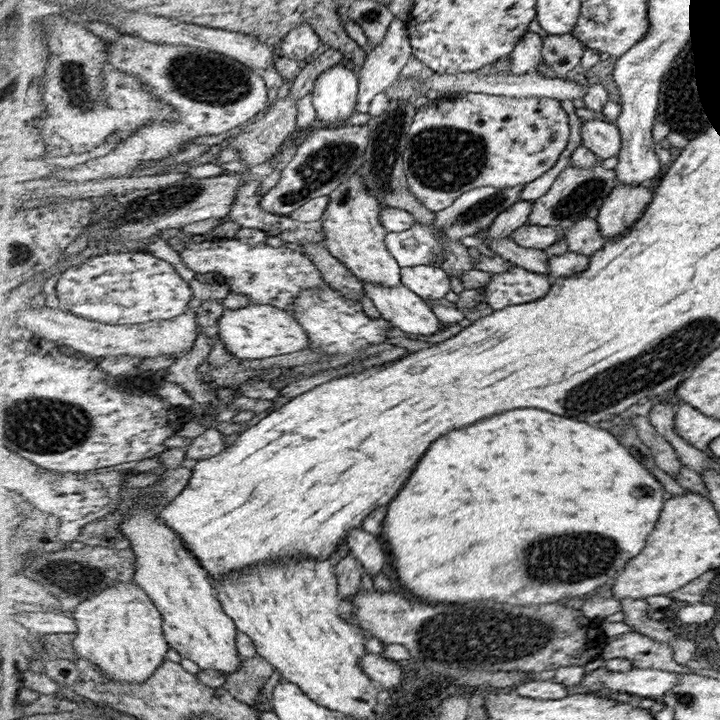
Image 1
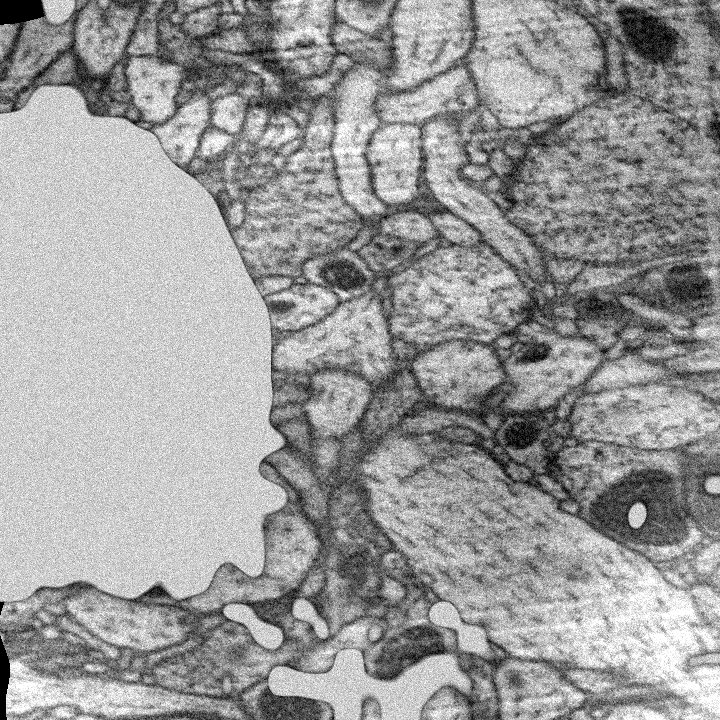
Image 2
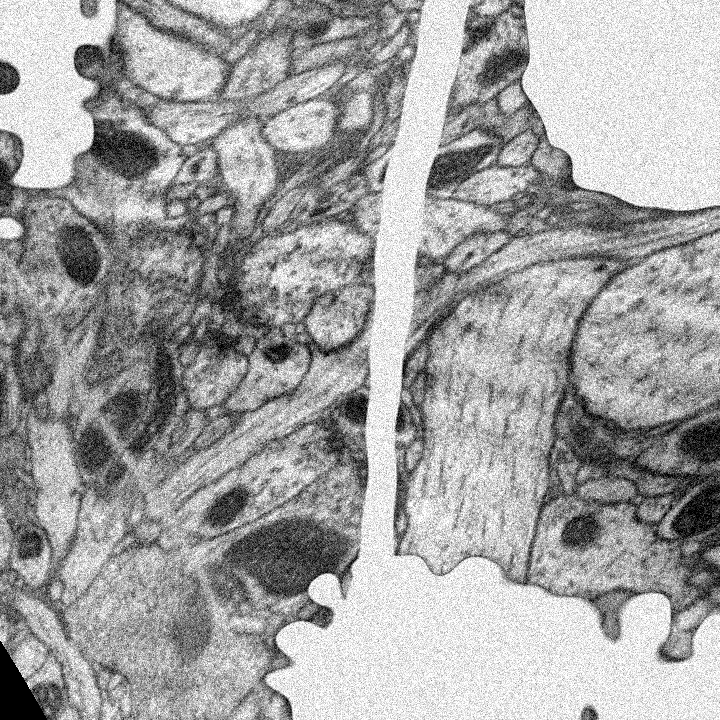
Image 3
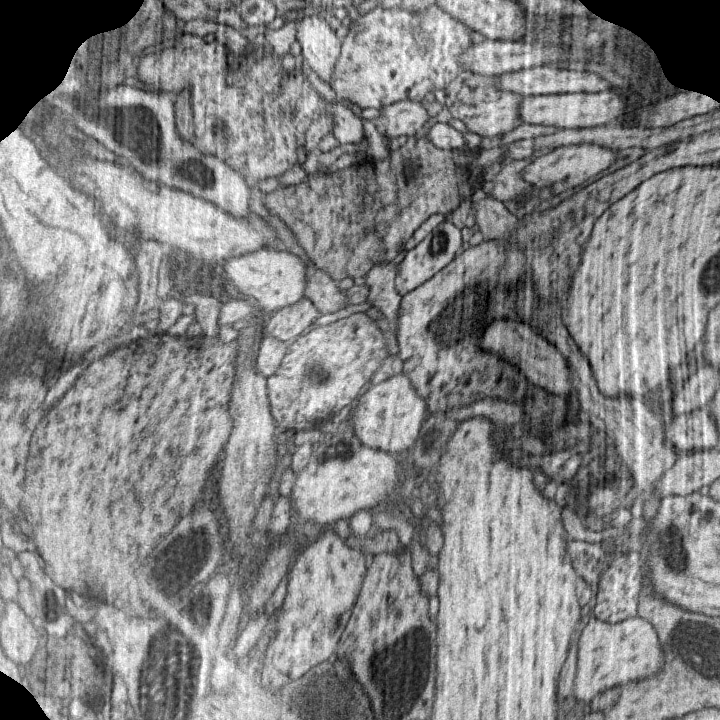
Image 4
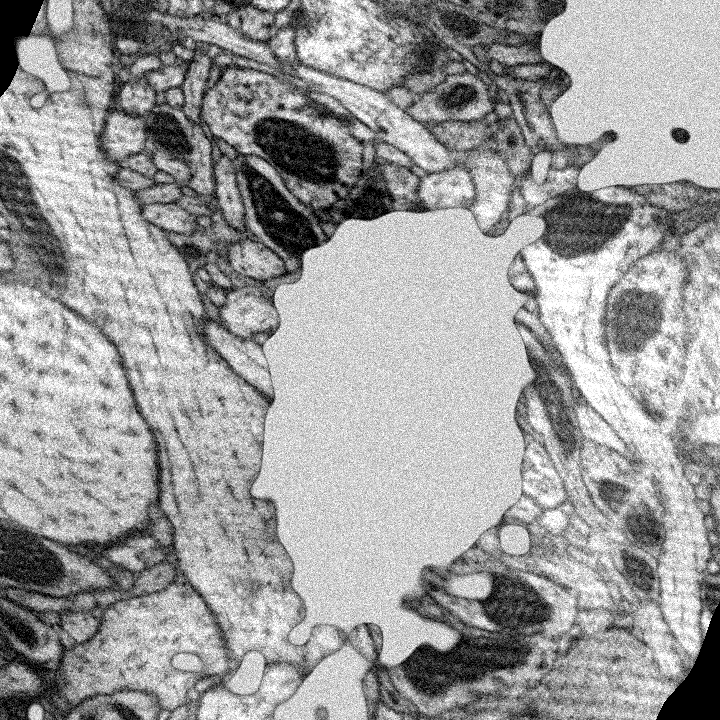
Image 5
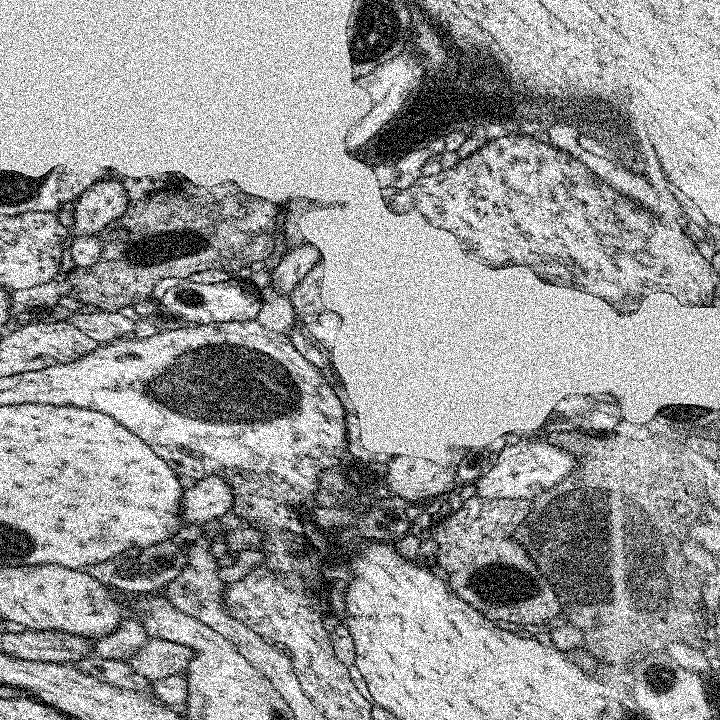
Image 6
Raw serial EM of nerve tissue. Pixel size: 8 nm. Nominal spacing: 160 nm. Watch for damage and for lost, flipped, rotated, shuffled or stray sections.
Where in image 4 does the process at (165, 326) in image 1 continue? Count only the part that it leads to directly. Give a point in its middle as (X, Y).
(341, 472)

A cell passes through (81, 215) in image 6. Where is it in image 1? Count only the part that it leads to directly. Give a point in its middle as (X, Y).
(480, 139)

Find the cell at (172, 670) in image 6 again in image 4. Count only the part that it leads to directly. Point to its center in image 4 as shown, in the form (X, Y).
(691, 472)

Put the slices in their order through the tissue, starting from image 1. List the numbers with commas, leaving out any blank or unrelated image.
1, 5, 3, 2, 4, 6

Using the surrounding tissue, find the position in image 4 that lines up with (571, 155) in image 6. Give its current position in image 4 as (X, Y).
(66, 404)

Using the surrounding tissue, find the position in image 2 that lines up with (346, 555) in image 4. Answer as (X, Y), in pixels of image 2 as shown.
(582, 420)

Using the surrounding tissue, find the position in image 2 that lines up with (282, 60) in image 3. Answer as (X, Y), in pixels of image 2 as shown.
(369, 66)

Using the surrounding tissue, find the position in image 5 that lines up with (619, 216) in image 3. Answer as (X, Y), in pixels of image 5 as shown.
(123, 272)

